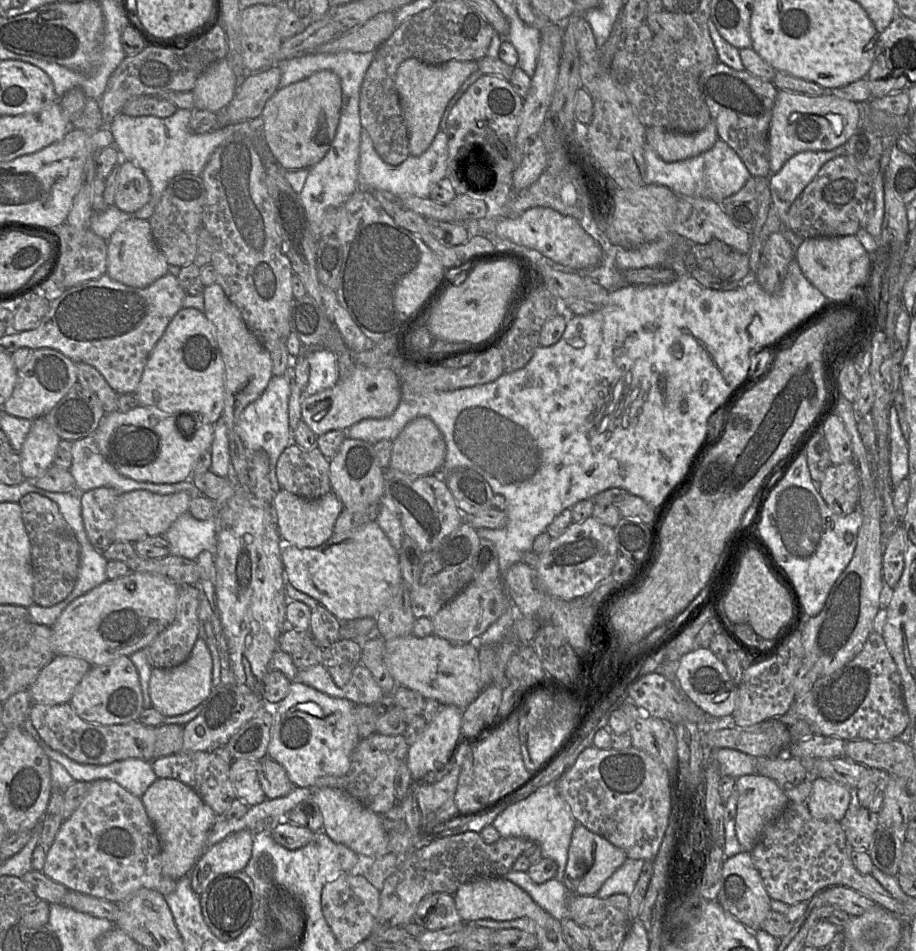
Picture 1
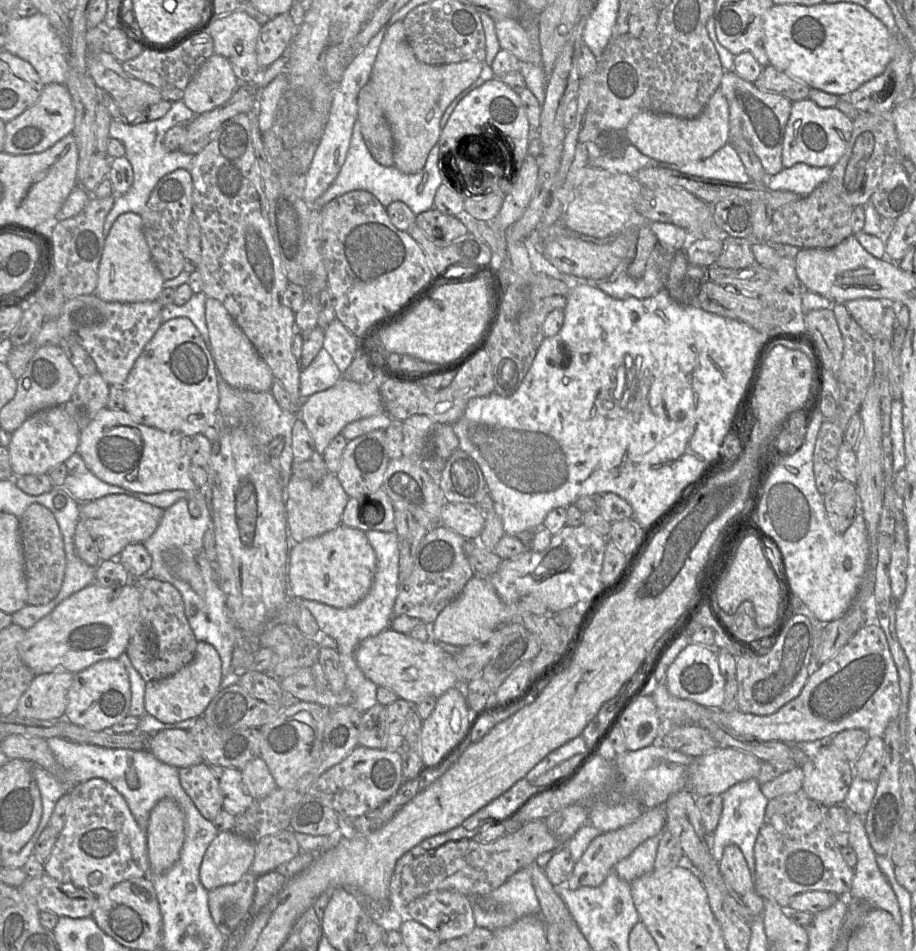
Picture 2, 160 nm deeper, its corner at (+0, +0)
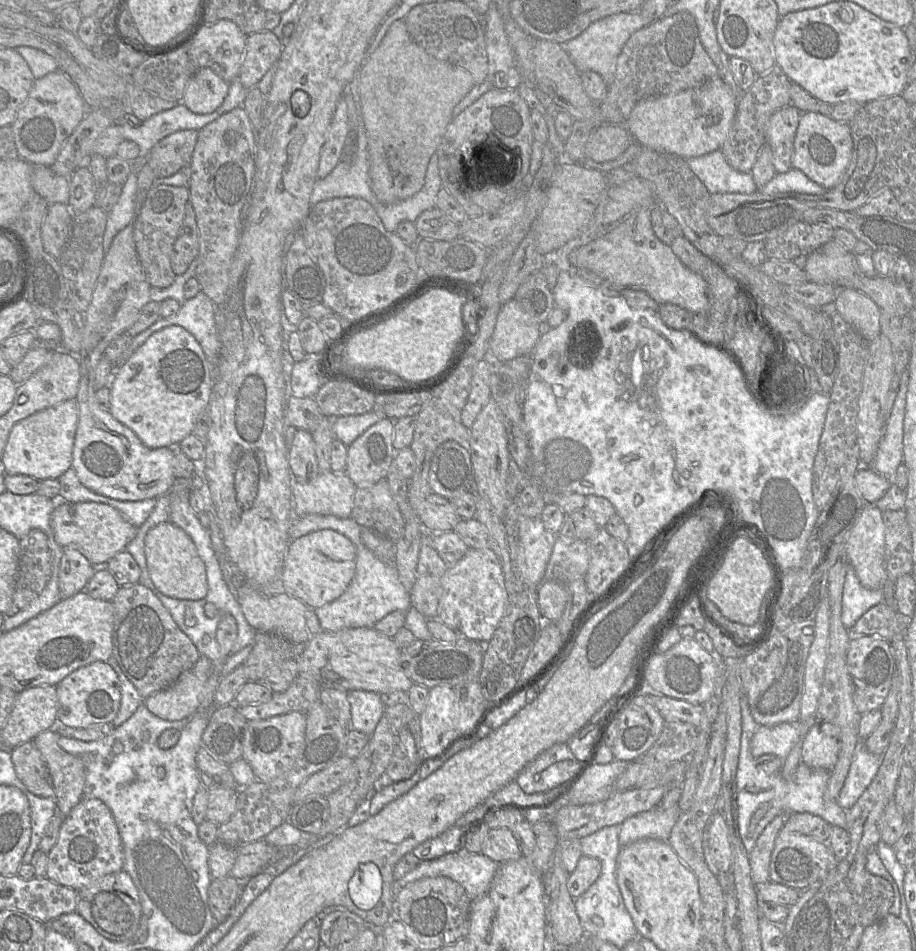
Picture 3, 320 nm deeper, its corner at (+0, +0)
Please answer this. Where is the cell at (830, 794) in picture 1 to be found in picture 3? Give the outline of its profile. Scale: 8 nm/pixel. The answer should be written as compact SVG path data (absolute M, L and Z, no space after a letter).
M815 721L804 735L801 762L813 769L831 771L838 760L840 748L839 728L830 722Z

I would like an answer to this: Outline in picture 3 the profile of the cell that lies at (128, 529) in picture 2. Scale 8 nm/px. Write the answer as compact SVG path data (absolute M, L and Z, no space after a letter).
M59 499L51 515L51 527L58 545L74 547L92 565L107 562L124 550L137 533L137 528L126 521L117 509L92 501L68 502Z

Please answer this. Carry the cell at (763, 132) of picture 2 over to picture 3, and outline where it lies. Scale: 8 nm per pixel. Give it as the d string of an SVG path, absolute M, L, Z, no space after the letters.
M792 104L786 105L770 117L765 131L765 142L772 151L772 163L776 173L784 173L792 167L794 138L801 111Z

